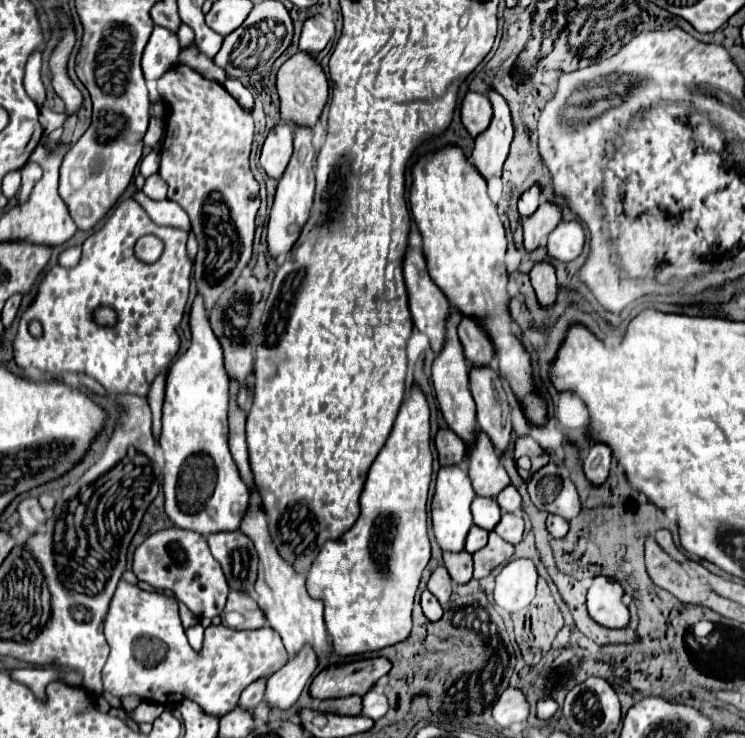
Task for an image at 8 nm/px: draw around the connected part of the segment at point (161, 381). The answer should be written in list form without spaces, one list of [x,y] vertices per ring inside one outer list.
[[[166,369],[154,379],[152,387],[150,387],[150,393],[148,393],[148,405],[152,409],[152,415],[154,415],[154,437],[158,441],[158,433],[161,432],[161,418],[162,415],[162,403],[164,403],[164,385],[166,385]]]

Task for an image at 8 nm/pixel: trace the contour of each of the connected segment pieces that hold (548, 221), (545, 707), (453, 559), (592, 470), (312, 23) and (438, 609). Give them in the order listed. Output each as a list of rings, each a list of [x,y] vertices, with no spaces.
[[[542,201],[540,207],[532,217],[528,217],[522,227],[524,227],[524,249],[534,251],[538,247],[544,247],[548,233],[560,223],[560,209],[554,203]]]
[[[552,697],[538,701],[538,717],[540,719],[550,719],[556,713],[556,709],[558,709],[558,703]]]
[[[444,551],[444,567],[448,569],[454,583],[468,583],[472,579],[472,555],[468,551]]]
[[[594,443],[584,459],[584,473],[586,477],[594,483],[600,485],[604,483],[604,479],[608,477],[608,469],[610,469],[610,461],[612,461],[612,451],[608,449],[608,445],[604,443]]]
[[[314,15],[306,19],[302,27],[298,49],[308,55],[316,55],[328,45],[332,35],[334,35],[334,21],[326,19],[324,15]]]
[[[428,589],[422,593],[422,611],[430,621],[438,621],[442,617],[442,605],[436,601],[436,597]]]

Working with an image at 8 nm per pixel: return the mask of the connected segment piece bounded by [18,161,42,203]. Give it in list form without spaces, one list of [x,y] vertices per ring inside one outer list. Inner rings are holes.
[[[28,161],[28,163],[22,167],[22,187],[20,187],[20,199],[18,199],[20,203],[28,199],[32,187],[34,187],[34,183],[40,179],[40,175],[42,175],[42,169],[40,169],[34,161]]]

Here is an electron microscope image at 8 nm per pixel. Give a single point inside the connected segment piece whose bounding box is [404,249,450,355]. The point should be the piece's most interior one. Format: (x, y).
(429, 307)

